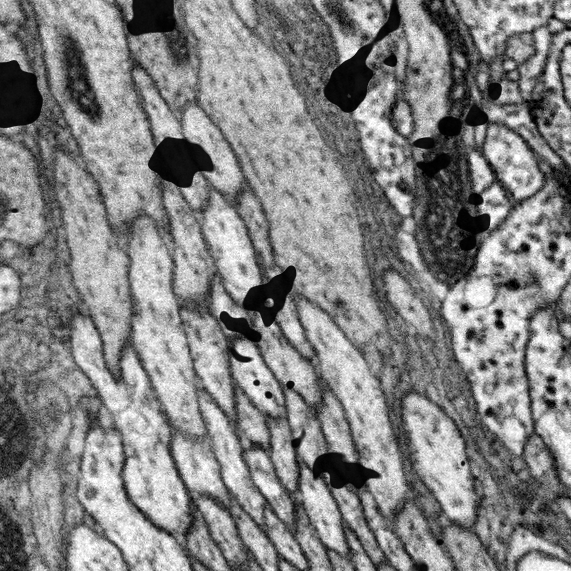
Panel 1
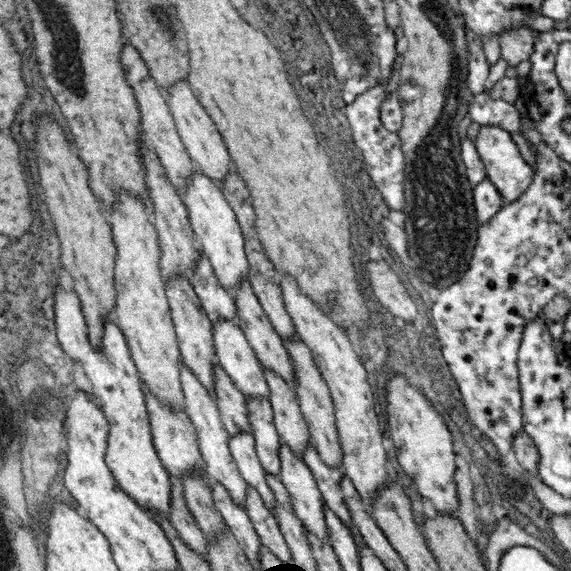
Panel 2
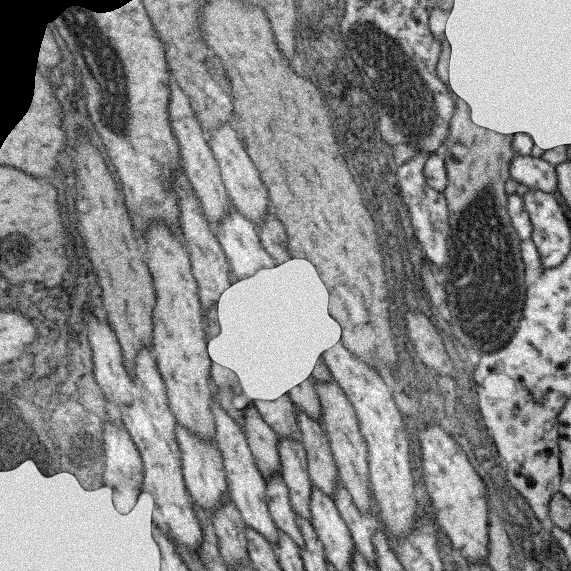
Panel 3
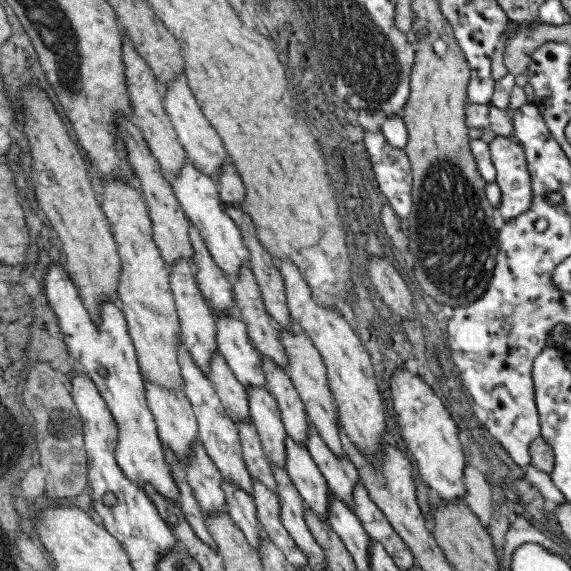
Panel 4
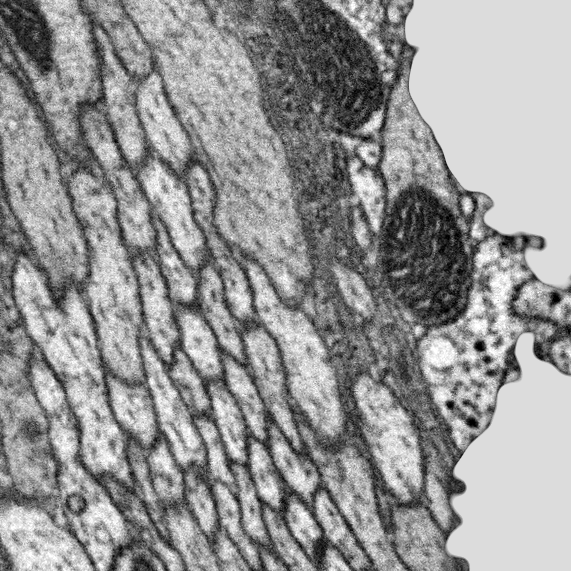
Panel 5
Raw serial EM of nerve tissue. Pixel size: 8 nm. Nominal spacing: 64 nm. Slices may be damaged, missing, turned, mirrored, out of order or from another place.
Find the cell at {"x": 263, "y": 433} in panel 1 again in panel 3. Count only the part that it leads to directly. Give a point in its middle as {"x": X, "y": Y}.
{"x": 264, "y": 442}

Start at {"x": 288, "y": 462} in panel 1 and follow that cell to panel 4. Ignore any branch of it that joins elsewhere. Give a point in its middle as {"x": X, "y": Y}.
{"x": 265, "y": 412}

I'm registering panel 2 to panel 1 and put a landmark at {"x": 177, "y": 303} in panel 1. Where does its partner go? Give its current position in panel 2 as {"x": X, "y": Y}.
{"x": 168, "y": 295}

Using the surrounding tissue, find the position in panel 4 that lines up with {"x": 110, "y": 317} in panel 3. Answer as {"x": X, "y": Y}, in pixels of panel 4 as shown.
{"x": 80, "y": 289}

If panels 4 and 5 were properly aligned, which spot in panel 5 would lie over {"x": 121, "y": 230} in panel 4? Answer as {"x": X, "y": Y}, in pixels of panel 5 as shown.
{"x": 93, "y": 236}

